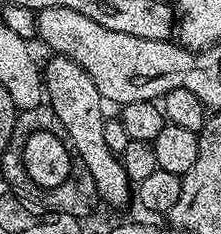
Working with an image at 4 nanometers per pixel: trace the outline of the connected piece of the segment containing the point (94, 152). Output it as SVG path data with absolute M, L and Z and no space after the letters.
M53 55L51 59L42 68L42 88L46 93L47 107L52 108L54 114L58 114L62 126L66 126L67 143L78 157L79 163L80 160L84 163L83 171L94 182L97 197L120 208L127 200L133 199L134 185L129 180L119 155L112 152L110 146L106 146L106 137L102 134L106 119L106 101L98 94L94 78L90 78L90 74L86 74L86 70L78 66L78 62L58 55Z

